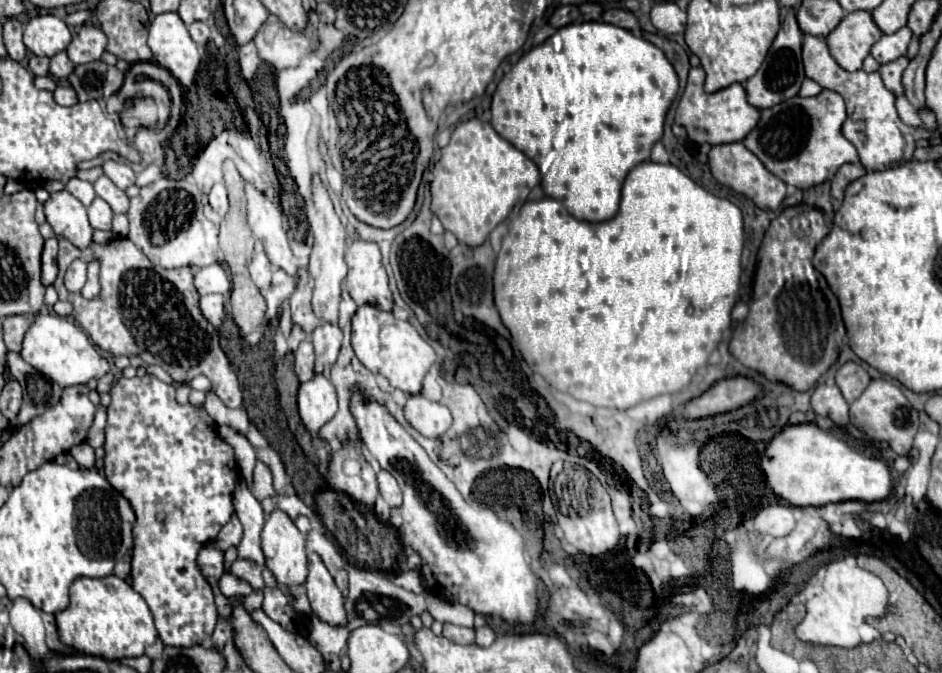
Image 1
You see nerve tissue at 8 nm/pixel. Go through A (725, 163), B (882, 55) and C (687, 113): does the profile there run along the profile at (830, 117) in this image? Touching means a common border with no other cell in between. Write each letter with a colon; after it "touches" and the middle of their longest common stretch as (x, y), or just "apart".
A: touches (764, 165)
B: apart
C: touches (753, 126)

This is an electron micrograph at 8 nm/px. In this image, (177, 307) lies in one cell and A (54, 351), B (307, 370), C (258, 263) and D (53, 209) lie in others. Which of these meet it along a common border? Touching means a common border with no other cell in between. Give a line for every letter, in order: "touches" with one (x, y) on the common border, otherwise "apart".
A: touches (84, 332)
B: apart
C: apart
D: touches (73, 243)

